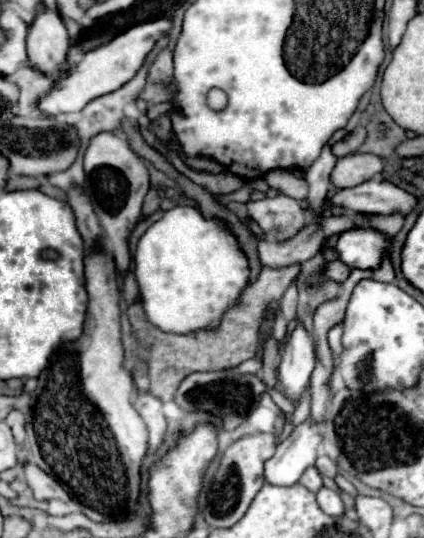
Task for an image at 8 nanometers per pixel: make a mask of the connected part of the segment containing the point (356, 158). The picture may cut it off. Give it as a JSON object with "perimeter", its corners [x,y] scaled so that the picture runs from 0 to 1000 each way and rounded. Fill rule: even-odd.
{"perimeter":[[[823,286],[795,297],[790,316],[781,320],[781,338],[790,349],[833,349],[861,335],[889,331],[903,320],[908,301],[884,286]]]}

